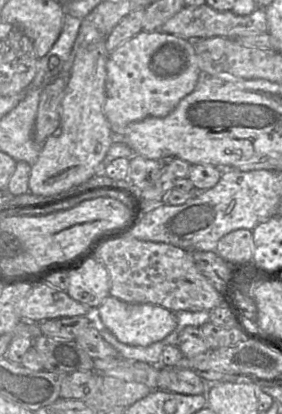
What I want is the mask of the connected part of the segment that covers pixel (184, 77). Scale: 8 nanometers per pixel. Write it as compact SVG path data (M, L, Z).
M142 31L114 49L109 53L106 64L106 71L107 77L105 87L106 98L104 103L104 114L110 124L112 133L114 134L115 138L123 136L125 129L135 122L141 121L148 117L160 118L169 115L177 107L179 102L195 89L196 85L201 79L201 70L199 68L198 58L193 41L183 38L179 35L170 34L163 31Z

